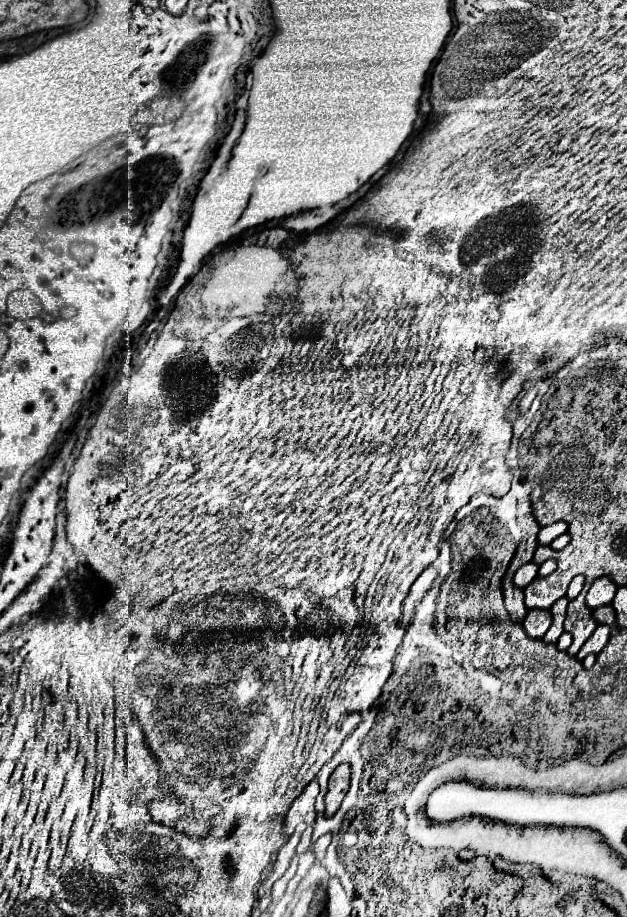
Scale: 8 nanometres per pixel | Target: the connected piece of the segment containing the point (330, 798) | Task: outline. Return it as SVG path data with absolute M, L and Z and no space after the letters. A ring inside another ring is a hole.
M340 764L330 780L328 780L328 792L326 792L326 816L332 816L338 808L340 808L340 802L344 798L344 794L348 792L348 782L350 782L350 766L348 764Z

